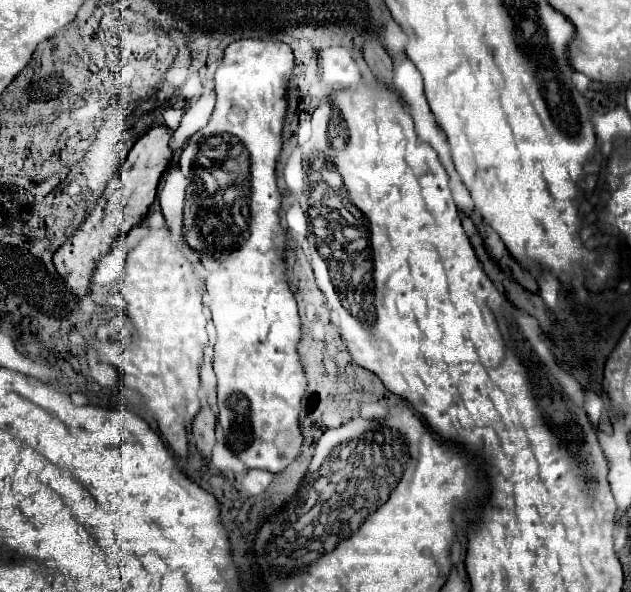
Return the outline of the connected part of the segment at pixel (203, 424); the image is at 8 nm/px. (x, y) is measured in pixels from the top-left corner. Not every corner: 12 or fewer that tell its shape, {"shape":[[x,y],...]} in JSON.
{"shape":[[202,409],[194,419],[194,441],[198,453],[210,461],[214,417]]}

